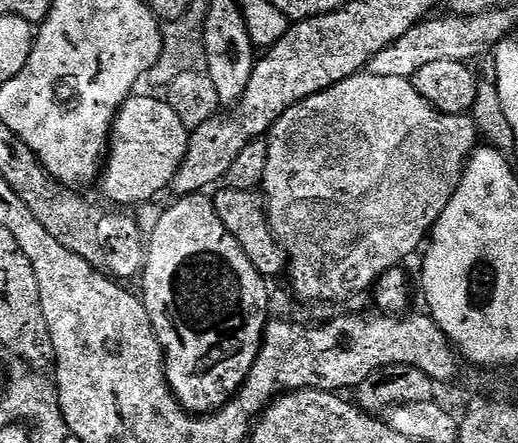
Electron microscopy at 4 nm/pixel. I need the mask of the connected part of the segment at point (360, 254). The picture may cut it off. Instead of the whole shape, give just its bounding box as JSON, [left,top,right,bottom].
[261,74,480,300]

